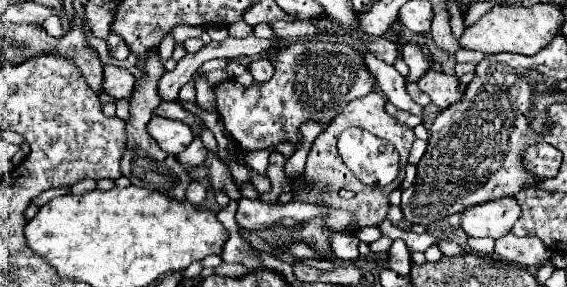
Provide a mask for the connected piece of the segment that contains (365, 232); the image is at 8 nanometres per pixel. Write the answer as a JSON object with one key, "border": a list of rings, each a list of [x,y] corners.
{"border":[[[368,226],[368,228],[362,228],[362,230],[358,230],[356,232],[356,236],[362,240],[362,242],[366,242],[366,244],[372,244],[372,242],[376,242],[382,234],[380,234],[380,230],[376,228],[376,226]]]}

